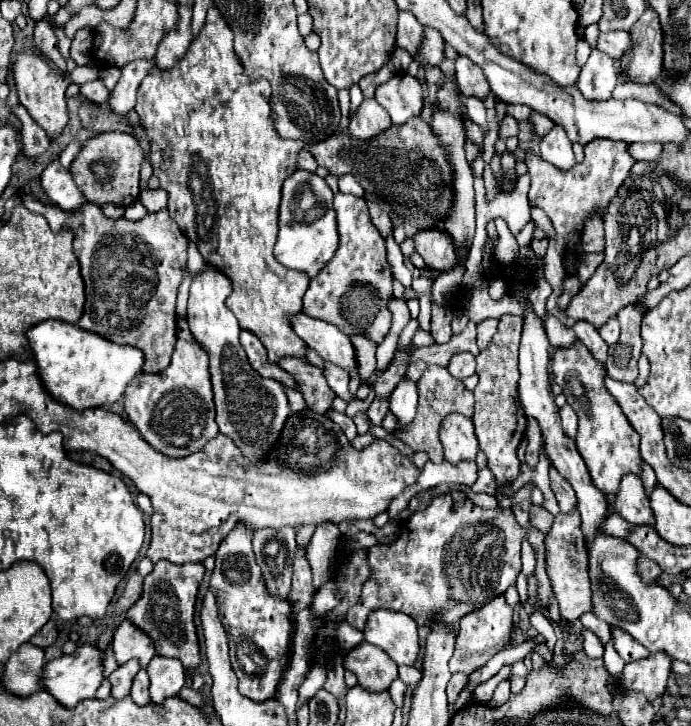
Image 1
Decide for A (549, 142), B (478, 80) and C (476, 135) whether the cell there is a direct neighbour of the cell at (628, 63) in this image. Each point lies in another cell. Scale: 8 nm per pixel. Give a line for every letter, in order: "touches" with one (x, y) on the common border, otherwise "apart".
A: apart
B: apart
C: apart

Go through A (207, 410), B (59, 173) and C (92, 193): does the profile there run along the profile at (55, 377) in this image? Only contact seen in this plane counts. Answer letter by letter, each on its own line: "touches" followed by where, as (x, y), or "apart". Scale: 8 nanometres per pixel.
A: touches (127, 385)
B: apart
C: apart

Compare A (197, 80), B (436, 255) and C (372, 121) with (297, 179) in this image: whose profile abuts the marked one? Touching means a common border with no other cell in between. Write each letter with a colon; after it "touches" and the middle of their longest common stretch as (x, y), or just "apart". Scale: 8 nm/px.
A: touches (277, 232)
B: apart
C: apart

